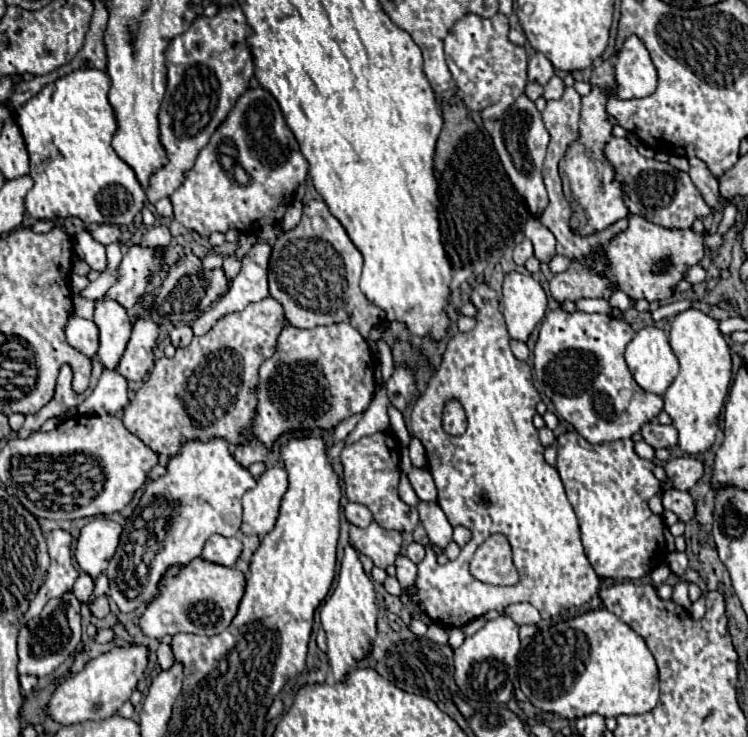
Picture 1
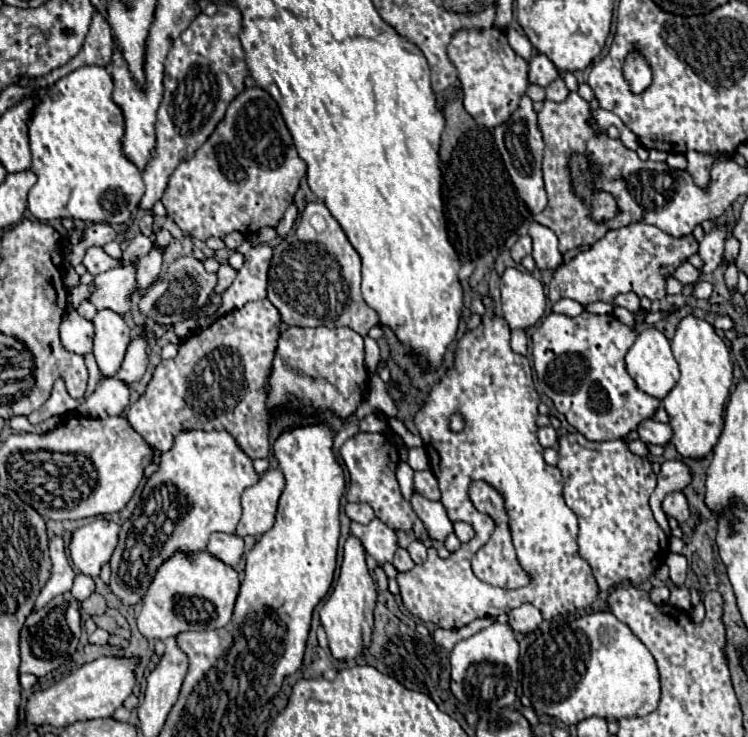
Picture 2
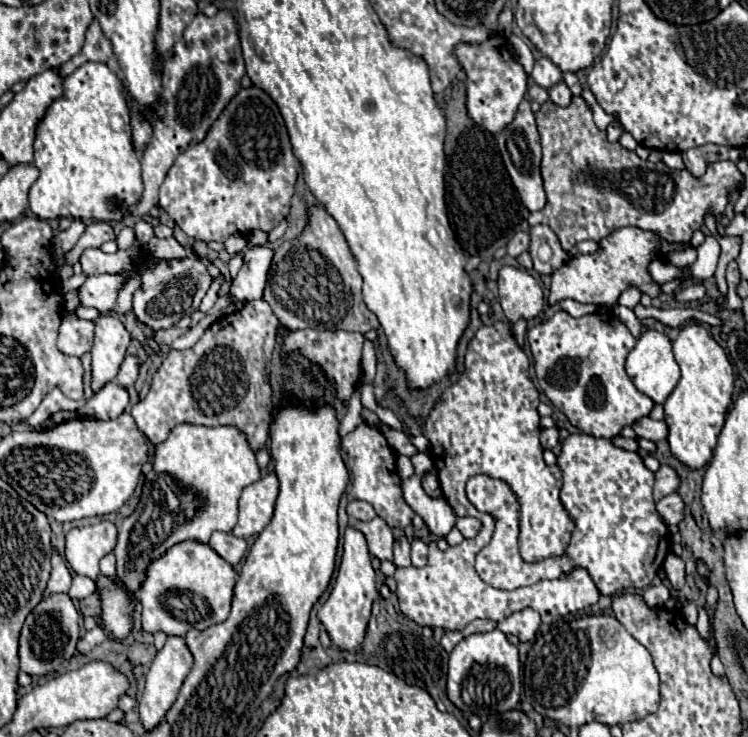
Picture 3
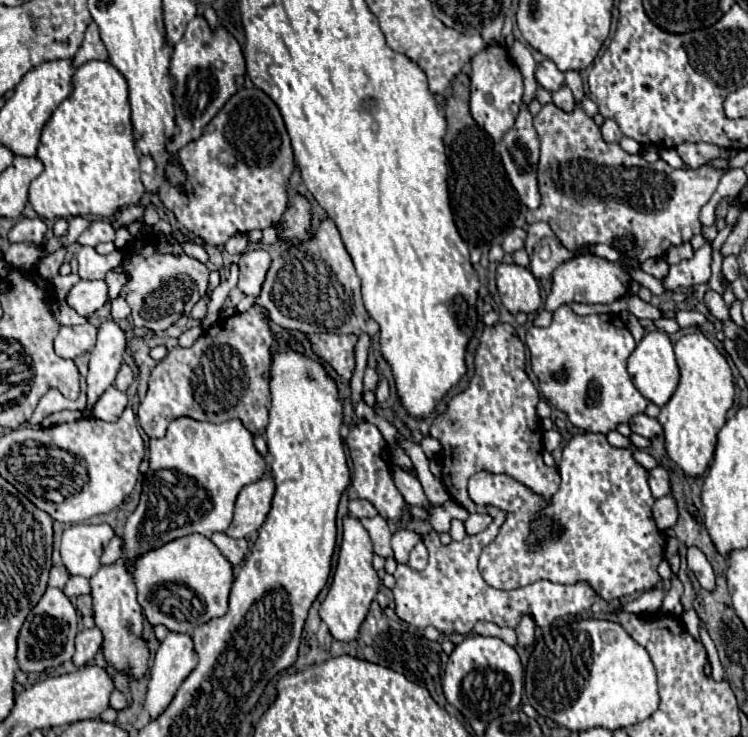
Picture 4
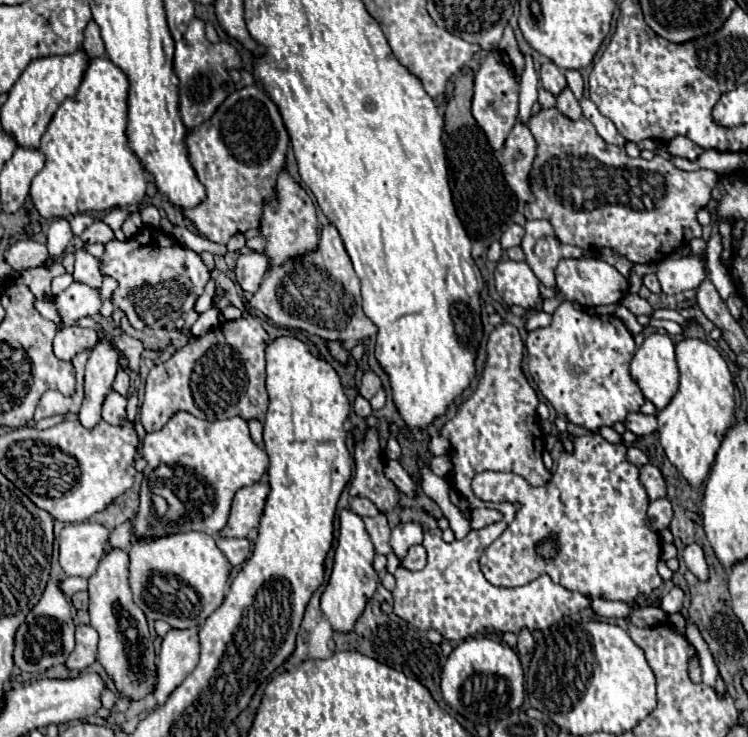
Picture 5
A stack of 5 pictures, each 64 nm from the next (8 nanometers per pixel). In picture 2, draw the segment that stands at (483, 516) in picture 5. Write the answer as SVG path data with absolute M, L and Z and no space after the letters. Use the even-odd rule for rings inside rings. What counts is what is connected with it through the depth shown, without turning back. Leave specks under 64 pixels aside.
M456 522L456 524L454 524L454 532L456 532L456 536L458 536L460 542L468 542L468 540L474 536L472 526L468 526L466 522Z

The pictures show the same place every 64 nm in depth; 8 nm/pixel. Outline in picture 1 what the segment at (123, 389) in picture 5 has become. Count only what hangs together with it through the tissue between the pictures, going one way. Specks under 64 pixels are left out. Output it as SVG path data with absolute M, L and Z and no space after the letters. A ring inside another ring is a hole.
M138 312L138 318L132 326L132 336L116 368L126 380L142 380L154 366L154 346L158 334L160 326L154 316L144 316L142 312Z

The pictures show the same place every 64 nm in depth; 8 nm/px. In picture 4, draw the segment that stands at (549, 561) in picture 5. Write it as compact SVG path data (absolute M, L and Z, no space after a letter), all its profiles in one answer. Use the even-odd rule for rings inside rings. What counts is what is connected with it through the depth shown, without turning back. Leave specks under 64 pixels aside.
M576 434L564 446L558 470L562 476L562 484L560 490L554 494L552 504L548 506L540 496L528 492L526 486L520 486L506 474L476 472L468 480L468 494L478 506L496 506L502 512L506 512L506 520L500 526L498 536L480 554L478 568L482 578L492 588L500 590L514 590L520 586L528 586L538 578L558 584L572 584L578 580L586 580L604 600L616 600L626 594L654 588L660 582L656 568L664 560L666 536L656 526L656 520L652 516L652 492L648 486L648 470L634 460L632 450L610 446L604 434ZM538 512L546 516L556 516L558 522L562 524L564 534L560 540L554 542L554 550L552 542L542 542L536 552L528 552L526 548L528 524Z

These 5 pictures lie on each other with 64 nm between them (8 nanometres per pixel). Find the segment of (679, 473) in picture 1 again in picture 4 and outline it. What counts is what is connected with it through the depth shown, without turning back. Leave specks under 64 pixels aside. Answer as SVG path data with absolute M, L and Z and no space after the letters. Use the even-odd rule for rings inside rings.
M658 466L658 468L650 470L650 480L648 482L650 482L650 490L652 490L654 498L662 498L662 496L668 496L672 492L670 472L664 466Z

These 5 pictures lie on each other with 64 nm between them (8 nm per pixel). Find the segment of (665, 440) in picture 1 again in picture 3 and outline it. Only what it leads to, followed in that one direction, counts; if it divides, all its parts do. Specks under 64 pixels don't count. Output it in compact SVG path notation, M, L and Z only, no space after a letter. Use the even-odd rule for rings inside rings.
M640 418L640 422L636 422L632 428L636 430L638 438L646 438L646 440L652 440L652 442L666 440L666 436L668 436L666 422L658 422L658 420L652 420L652 418Z

